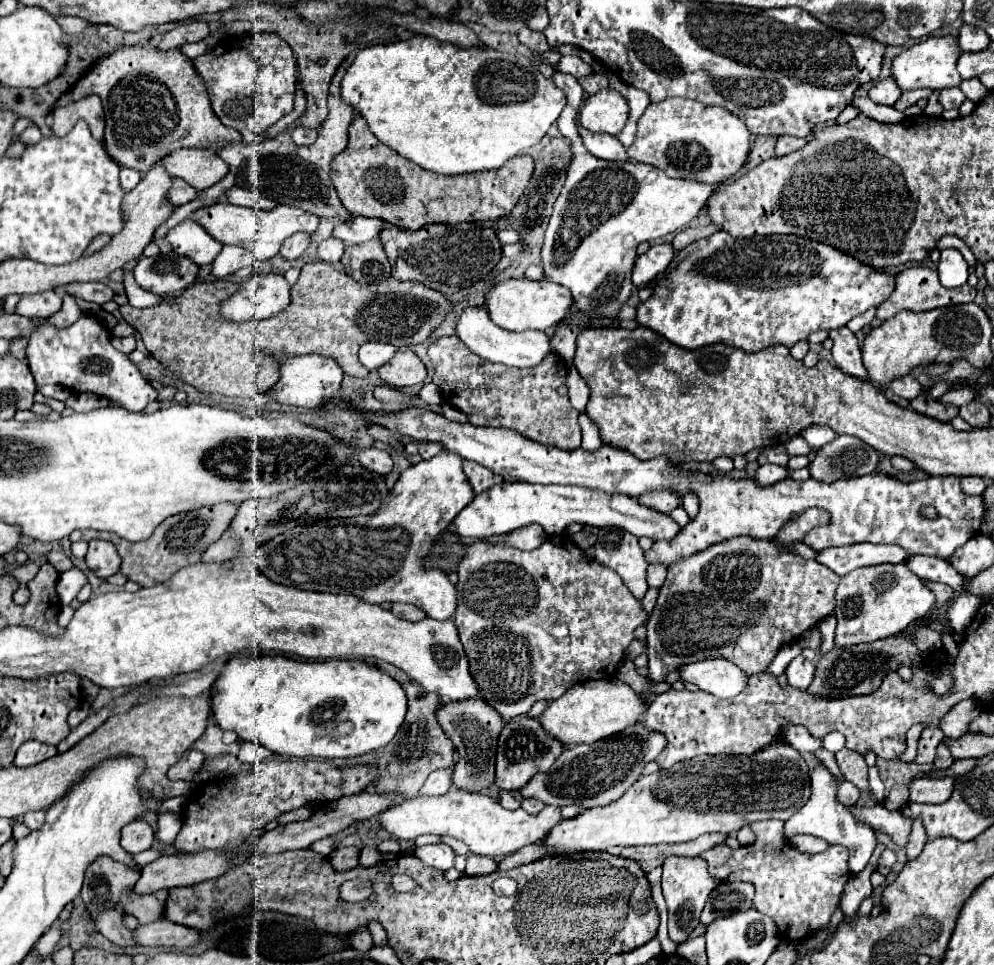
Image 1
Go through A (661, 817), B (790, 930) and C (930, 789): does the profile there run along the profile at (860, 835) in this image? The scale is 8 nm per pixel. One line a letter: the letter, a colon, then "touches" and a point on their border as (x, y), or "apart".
A: touches (798, 809)
B: touches (848, 854)
C: apart

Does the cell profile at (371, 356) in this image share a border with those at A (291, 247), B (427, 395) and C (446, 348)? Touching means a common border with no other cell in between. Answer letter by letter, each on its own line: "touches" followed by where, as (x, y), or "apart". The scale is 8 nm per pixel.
A: apart
B: apart
C: apart

